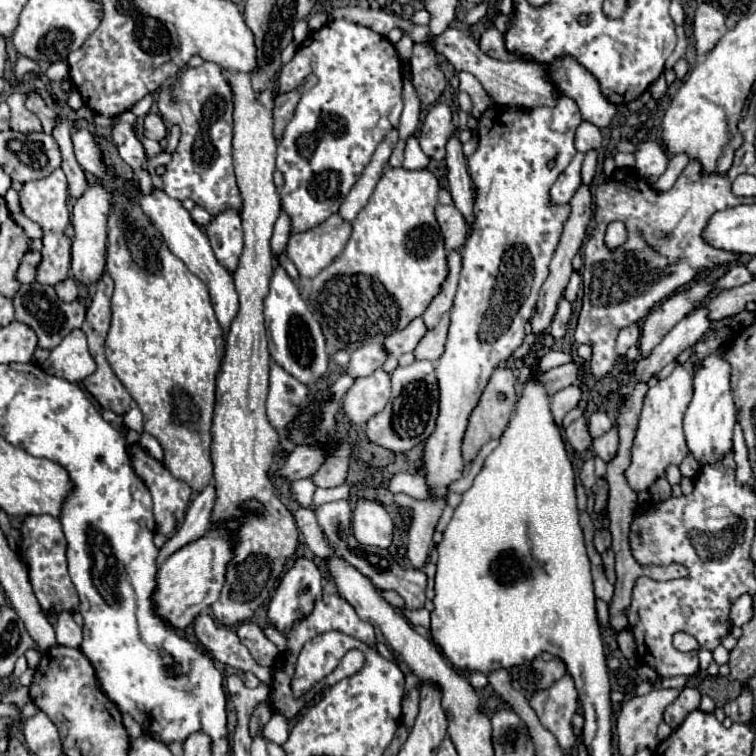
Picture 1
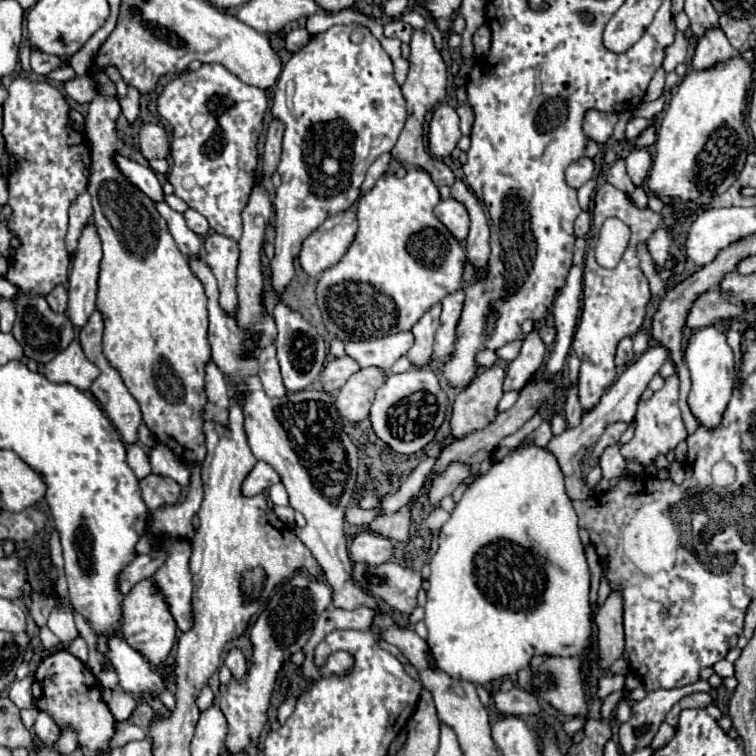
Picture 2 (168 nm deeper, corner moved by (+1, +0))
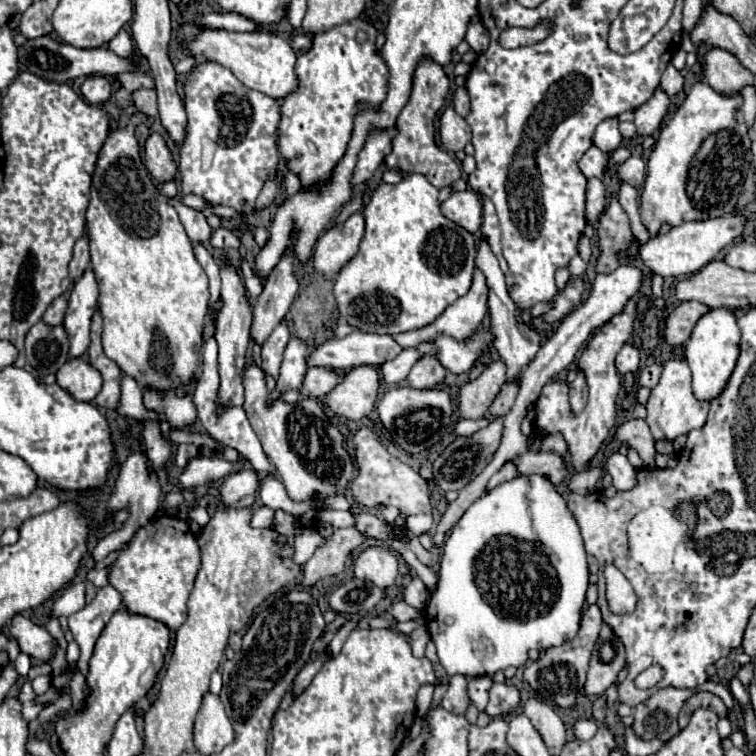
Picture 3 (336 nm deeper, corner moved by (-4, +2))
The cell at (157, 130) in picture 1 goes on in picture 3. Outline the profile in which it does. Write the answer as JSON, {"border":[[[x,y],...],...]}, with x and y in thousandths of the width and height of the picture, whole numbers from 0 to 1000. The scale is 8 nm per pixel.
{"border":[[[201,176],[193,187],[193,221],[209,242],[222,242],[233,234],[233,216],[228,202],[209,176]]]}

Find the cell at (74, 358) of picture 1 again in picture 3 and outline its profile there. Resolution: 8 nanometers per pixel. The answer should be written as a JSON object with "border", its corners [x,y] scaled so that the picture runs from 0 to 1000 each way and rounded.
{"border":[[[95,475],[74,493],[74,507],[87,515],[101,530],[119,533],[135,512],[135,496],[114,478]]]}

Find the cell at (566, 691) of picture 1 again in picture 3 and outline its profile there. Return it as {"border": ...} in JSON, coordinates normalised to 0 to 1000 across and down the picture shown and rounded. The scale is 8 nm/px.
{"border":[[[653,903],[648,911],[648,927],[640,940],[648,951],[653,951],[653,948],[672,946],[685,933],[688,933],[688,917],[683,909],[675,909],[667,903]]]}

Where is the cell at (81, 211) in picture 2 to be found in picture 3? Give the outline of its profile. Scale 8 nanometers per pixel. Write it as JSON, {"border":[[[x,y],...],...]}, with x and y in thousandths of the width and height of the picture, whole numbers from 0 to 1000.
{"border":[[[114,311],[103,316],[103,321],[98,324],[98,340],[93,345],[93,369],[101,372],[108,366],[108,361],[119,353],[119,332],[114,324]]]}

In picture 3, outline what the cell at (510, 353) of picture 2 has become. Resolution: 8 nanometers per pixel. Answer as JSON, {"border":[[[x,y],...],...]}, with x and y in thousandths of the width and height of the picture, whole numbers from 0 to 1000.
{"border":[[[635,316],[635,329],[632,329],[632,340],[630,340],[630,353],[638,356],[638,361],[643,361],[646,369],[646,406],[648,406],[648,435],[653,435],[653,462],[659,464],[659,470],[664,472],[664,478],[672,485],[669,493],[669,507],[677,507],[685,501],[685,496],[690,493],[690,488],[706,475],[706,470],[714,462],[714,443],[701,435],[693,425],[690,417],[685,411],[685,406],[680,403],[680,398],[675,396],[672,385],[669,385],[669,374],[667,374],[667,361],[659,351],[659,343],[653,340],[653,335],[648,332],[646,321],[640,316]]]}

